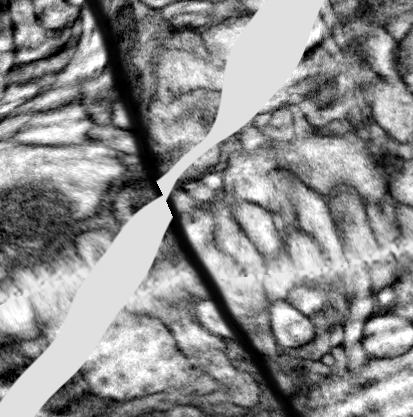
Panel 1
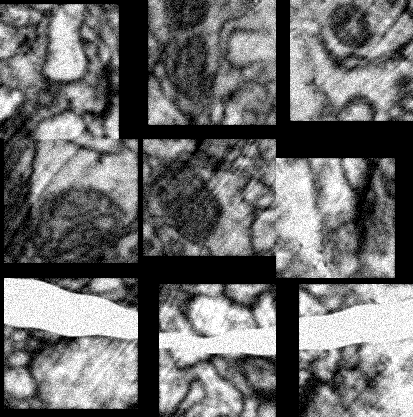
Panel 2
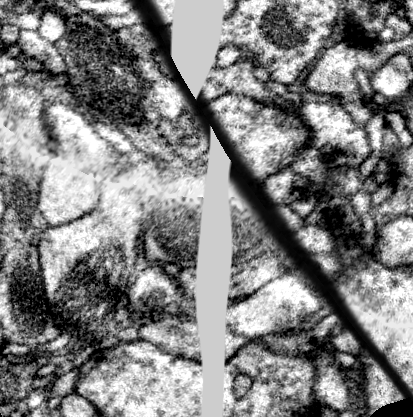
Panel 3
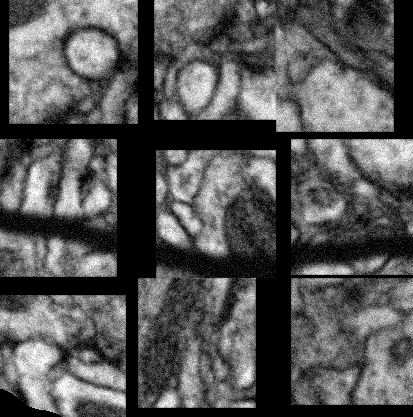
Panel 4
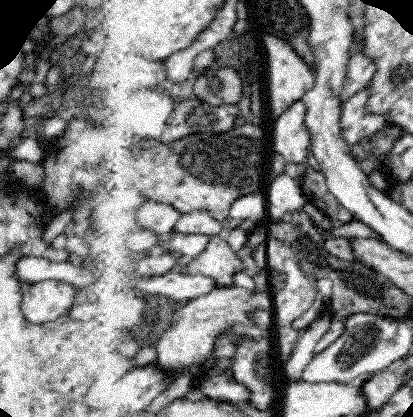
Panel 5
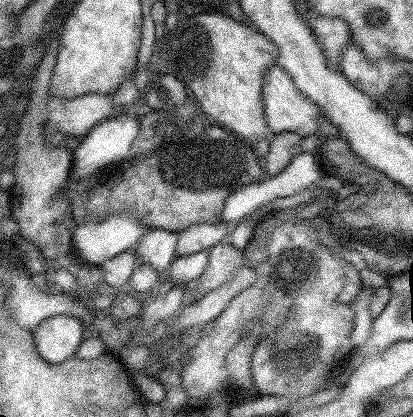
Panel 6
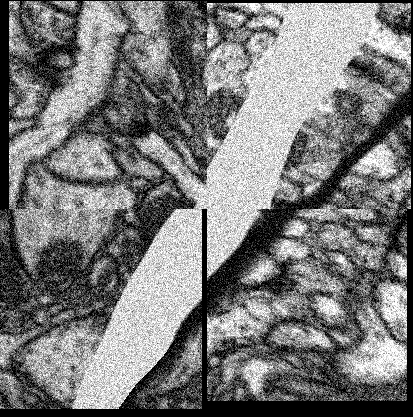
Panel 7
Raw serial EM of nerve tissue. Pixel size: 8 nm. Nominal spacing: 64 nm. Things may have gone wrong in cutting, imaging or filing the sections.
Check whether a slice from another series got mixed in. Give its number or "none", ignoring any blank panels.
none

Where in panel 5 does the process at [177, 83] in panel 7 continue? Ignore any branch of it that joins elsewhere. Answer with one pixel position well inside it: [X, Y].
[341, 249]

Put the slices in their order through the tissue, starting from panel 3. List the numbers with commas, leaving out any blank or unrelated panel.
3, 4, 2, 1, 5, 6, 7

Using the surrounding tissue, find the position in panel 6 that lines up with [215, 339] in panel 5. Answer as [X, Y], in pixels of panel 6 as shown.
[232, 361]

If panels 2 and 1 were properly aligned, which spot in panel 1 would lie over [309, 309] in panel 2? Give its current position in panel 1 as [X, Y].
[298, 326]

